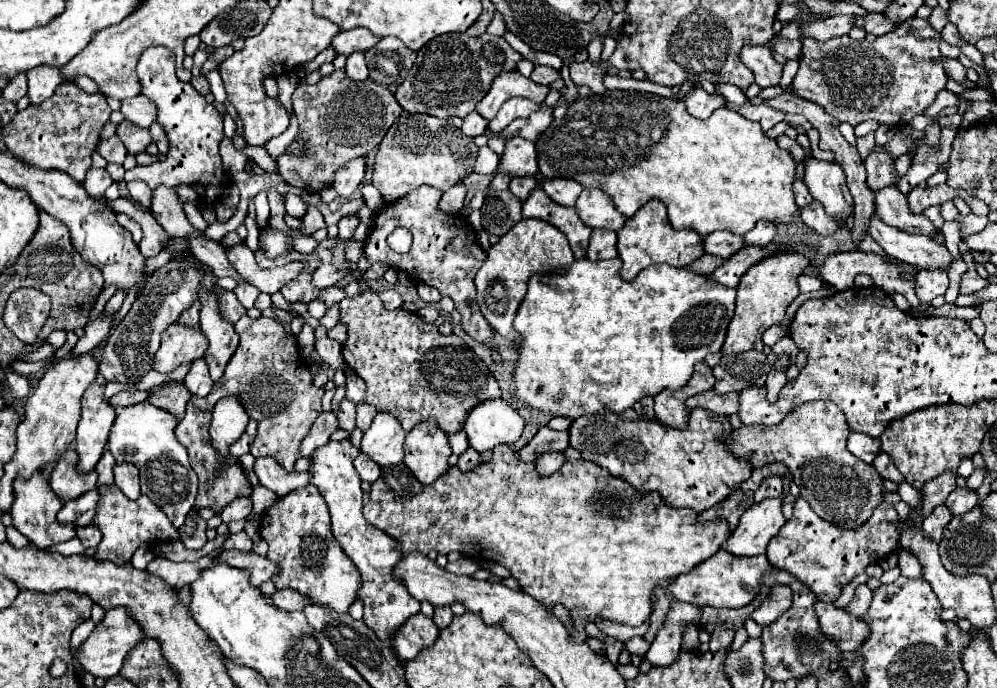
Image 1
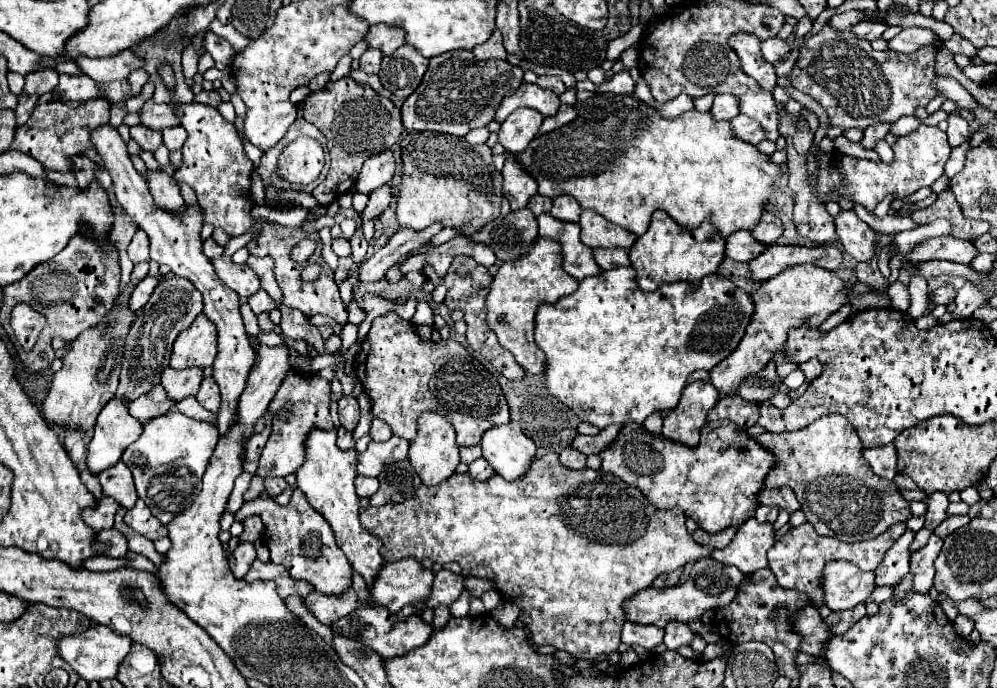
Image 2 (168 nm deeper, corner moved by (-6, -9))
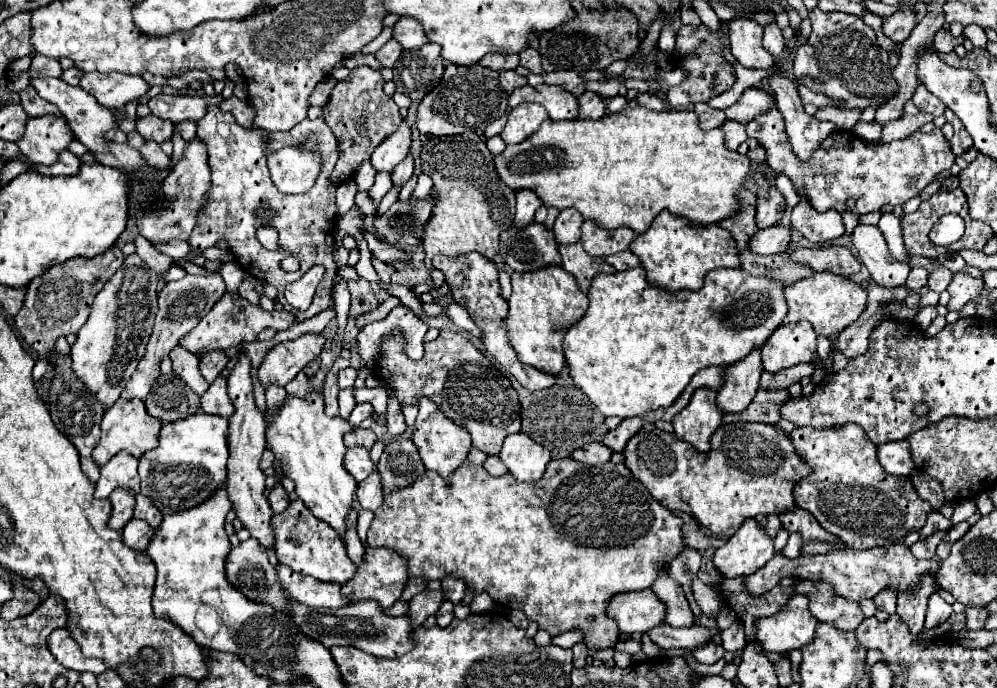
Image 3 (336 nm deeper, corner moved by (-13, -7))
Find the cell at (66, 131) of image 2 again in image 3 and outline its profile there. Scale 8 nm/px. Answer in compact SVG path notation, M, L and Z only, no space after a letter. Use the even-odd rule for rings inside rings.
M56 116L30 118L24 136L16 142L22 154L36 164L54 164L58 152L72 142L72 130Z

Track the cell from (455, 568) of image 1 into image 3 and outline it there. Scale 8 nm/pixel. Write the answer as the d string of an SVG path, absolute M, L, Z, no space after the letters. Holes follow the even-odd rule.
M424 590L420 594L416 594L412 600L410 600L410 608L408 608L408 618L410 618L410 624L416 628L416 626L422 626L422 622L436 614L440 604L444 602L444 596L442 596L442 590Z

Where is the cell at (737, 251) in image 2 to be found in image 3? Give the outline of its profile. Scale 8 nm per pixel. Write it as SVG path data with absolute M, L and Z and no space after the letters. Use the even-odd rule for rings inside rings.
M776 224L756 232L756 238L750 240L750 250L756 254L778 254L788 248L790 240L792 240L792 230Z

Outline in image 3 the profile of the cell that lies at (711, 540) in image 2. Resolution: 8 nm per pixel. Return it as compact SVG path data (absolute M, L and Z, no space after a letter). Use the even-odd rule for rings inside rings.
M684 520L684 524L682 524L682 538L684 538L686 548L696 548L696 550L708 550L708 548L716 550L724 544L724 540L710 538L700 528L690 530L690 520Z

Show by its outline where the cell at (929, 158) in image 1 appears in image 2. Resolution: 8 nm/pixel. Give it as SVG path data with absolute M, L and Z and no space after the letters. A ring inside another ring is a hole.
M951 114L951 116L947 118L947 122L949 122L947 136L949 136L949 140L951 140L951 148L955 148L955 146L959 146L961 142L969 140L969 136L971 136L971 132L969 132L969 124L967 124L961 116Z

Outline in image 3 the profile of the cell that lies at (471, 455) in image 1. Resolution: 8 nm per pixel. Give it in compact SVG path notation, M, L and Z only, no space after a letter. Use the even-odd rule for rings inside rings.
M488 456L486 462L484 462L484 468L488 470L490 476L504 476L508 472L508 468L500 462L498 456Z

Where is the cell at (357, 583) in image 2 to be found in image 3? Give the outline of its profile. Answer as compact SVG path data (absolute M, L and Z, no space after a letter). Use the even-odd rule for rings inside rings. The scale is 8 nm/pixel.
M350 508L348 516L346 516L346 534L344 534L344 542L346 542L346 550L348 550L348 556L354 564L360 564L362 562L362 556L364 556L364 546L356 534L356 518L358 518L358 512L354 508Z

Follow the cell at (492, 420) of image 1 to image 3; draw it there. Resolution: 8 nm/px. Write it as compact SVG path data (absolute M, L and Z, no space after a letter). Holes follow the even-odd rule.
M522 432L508 436L504 440L500 460L506 464L510 474L520 482L536 482L544 476L548 462L552 460L550 452L524 436Z

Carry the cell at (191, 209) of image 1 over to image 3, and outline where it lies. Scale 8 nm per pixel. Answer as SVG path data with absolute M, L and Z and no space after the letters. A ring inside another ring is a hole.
M178 133L172 136L171 141L173 143L173 154L171 156L171 163L174 166L182 157L184 149L186 148L188 143L184 141Z

